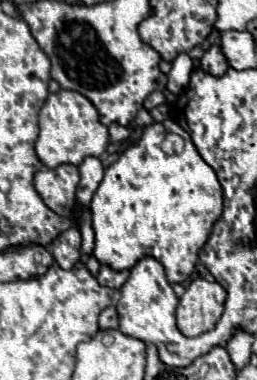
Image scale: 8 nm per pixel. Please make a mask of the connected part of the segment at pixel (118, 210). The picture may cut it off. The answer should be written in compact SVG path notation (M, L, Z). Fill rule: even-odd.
M164 120L142 128L138 140L132 142L112 166L106 168L104 180L100 182L90 202L90 210L92 210L92 226L96 232L94 256L98 258L100 264L108 264L112 270L130 270L140 258L154 256L156 260L162 262L170 284L174 284L188 280L188 276L194 272L198 252L206 244L212 226L222 212L222 186L216 178L216 172L200 158L188 132L172 120ZM168 132L176 132L184 138L186 146L182 154L168 156L162 152L160 146Z

